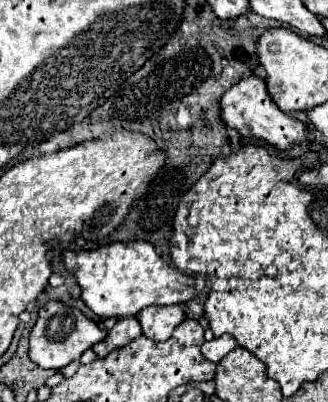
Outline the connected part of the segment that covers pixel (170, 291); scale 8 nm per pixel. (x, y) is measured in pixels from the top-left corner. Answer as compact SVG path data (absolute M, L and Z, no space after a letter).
M114 242L96 250L68 250L62 258L76 276L86 306L104 318L136 316L146 306L186 304L198 294L192 280L170 266L150 242Z

